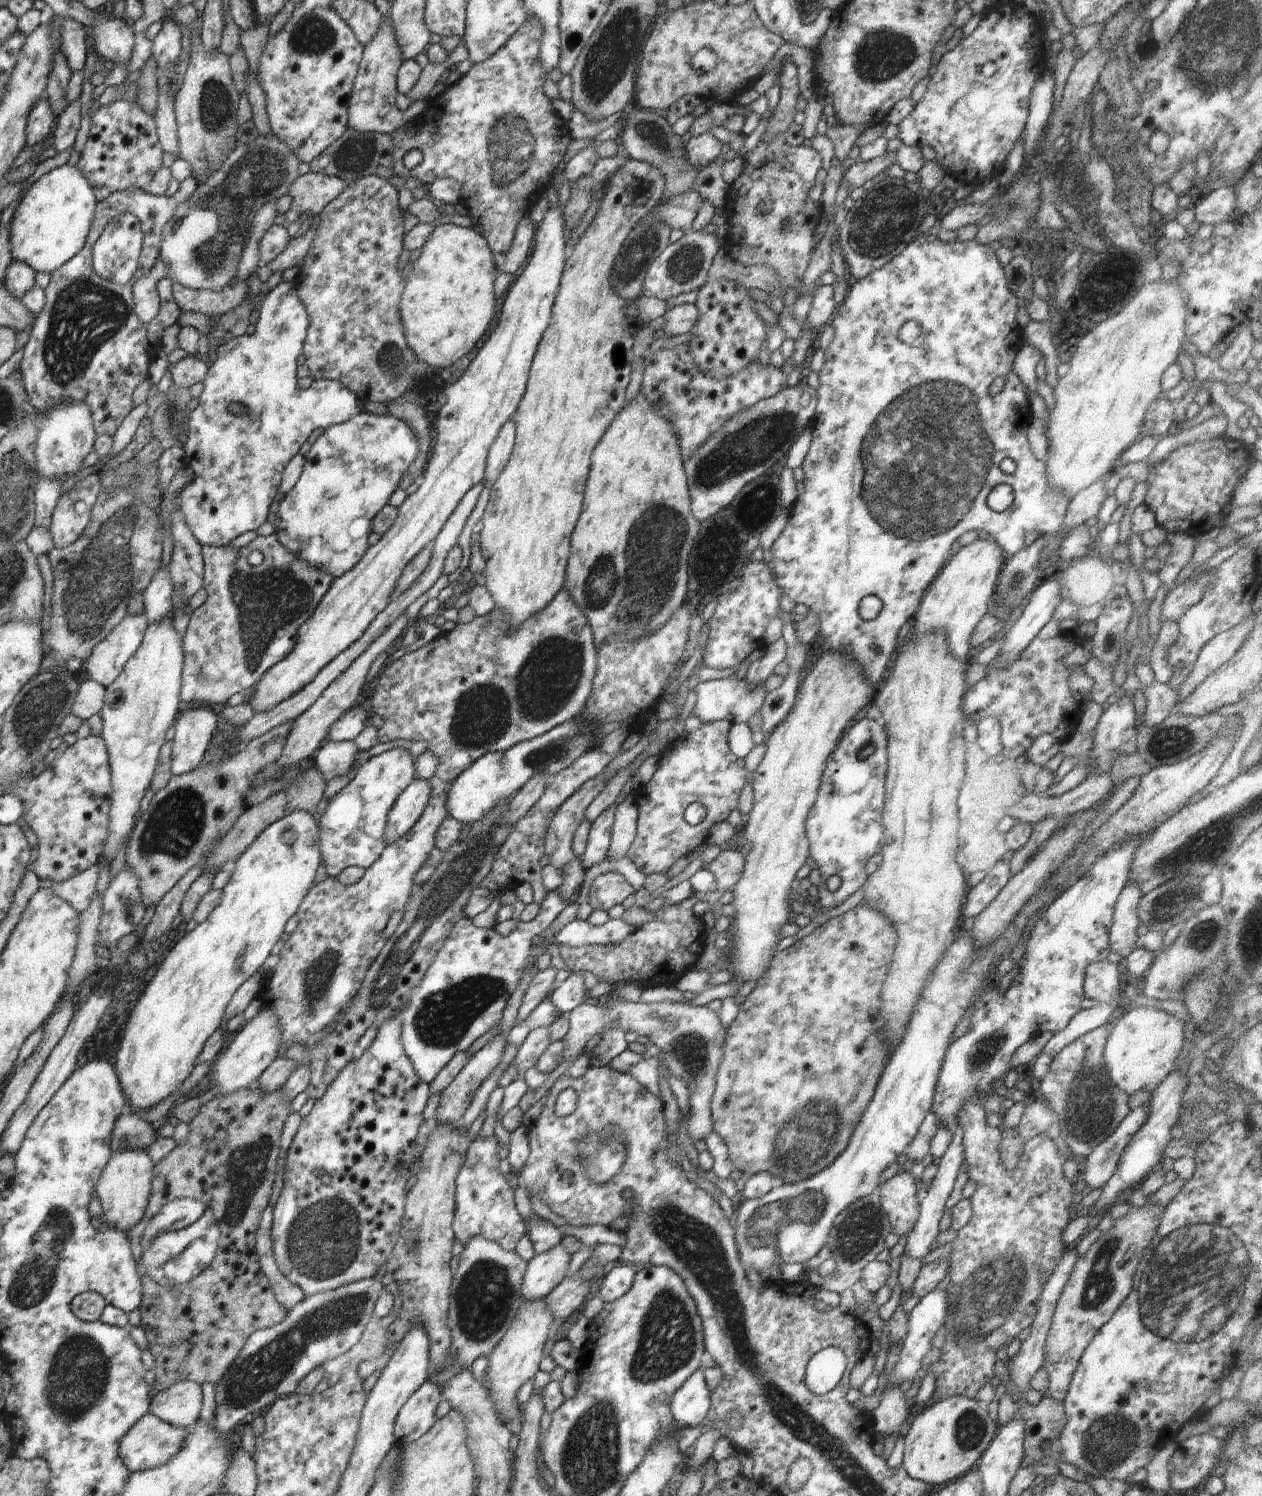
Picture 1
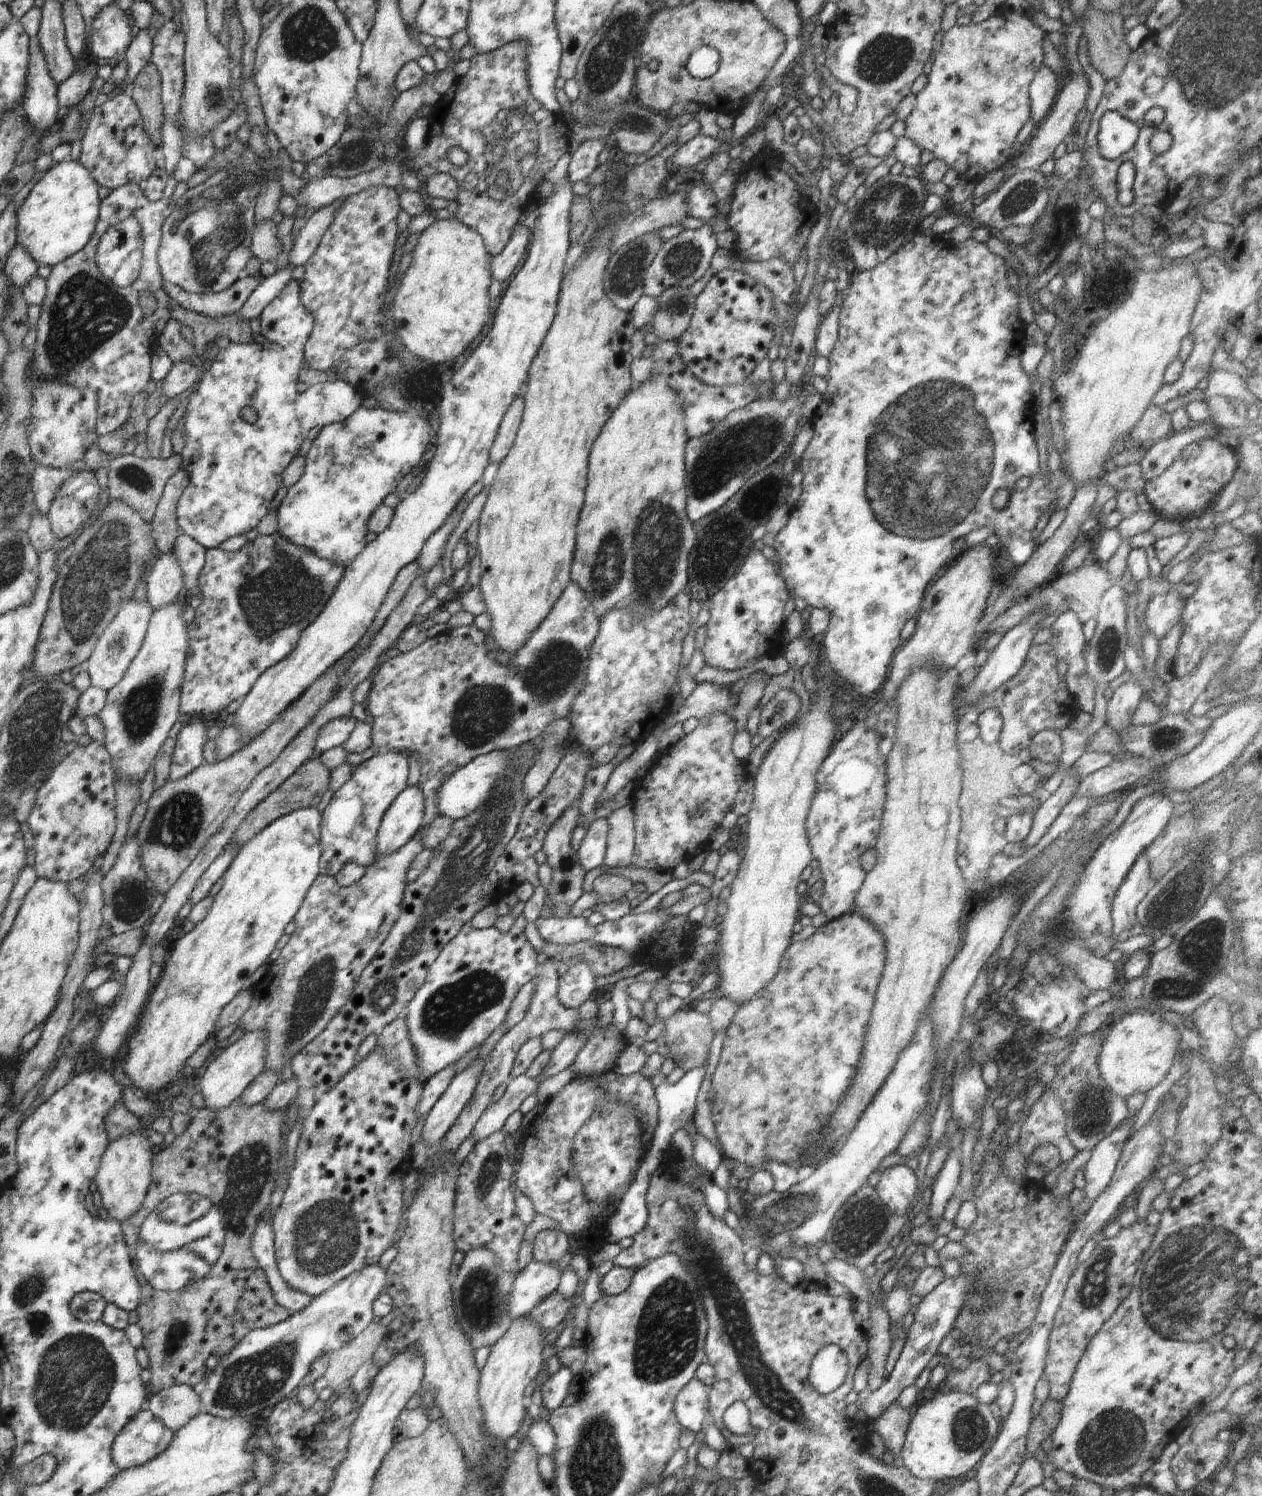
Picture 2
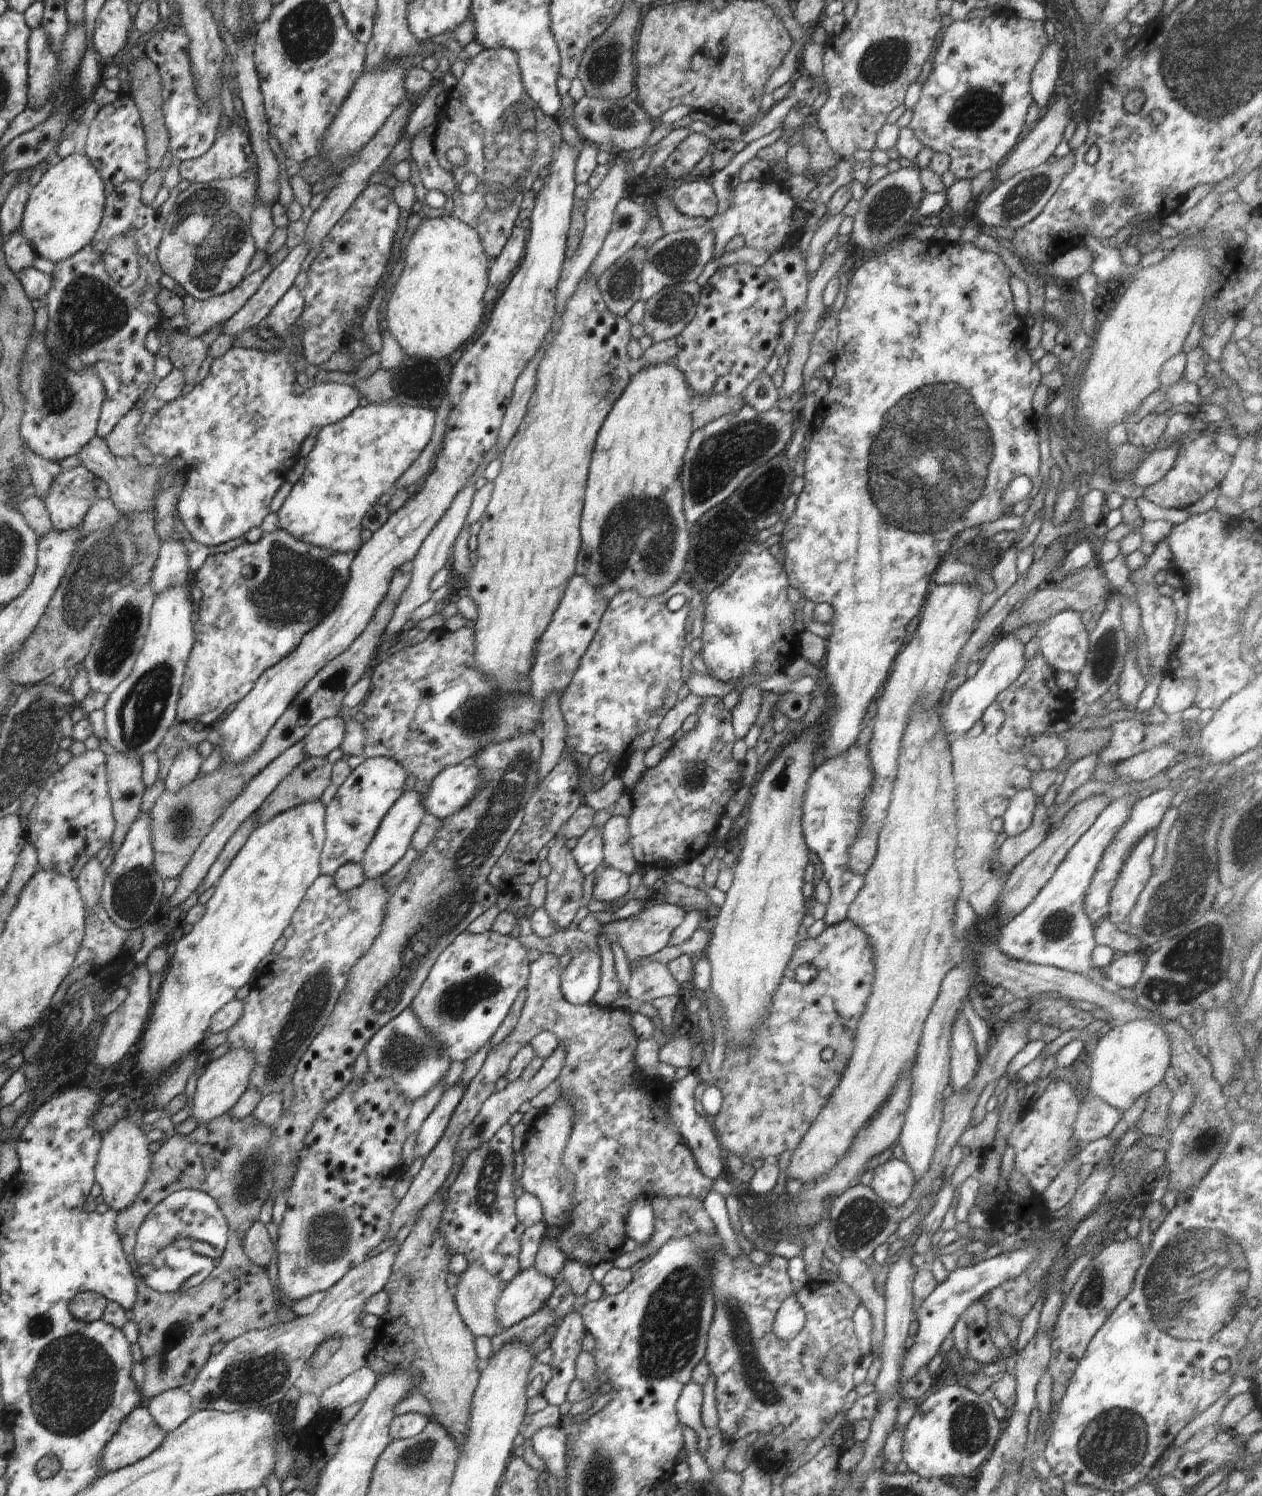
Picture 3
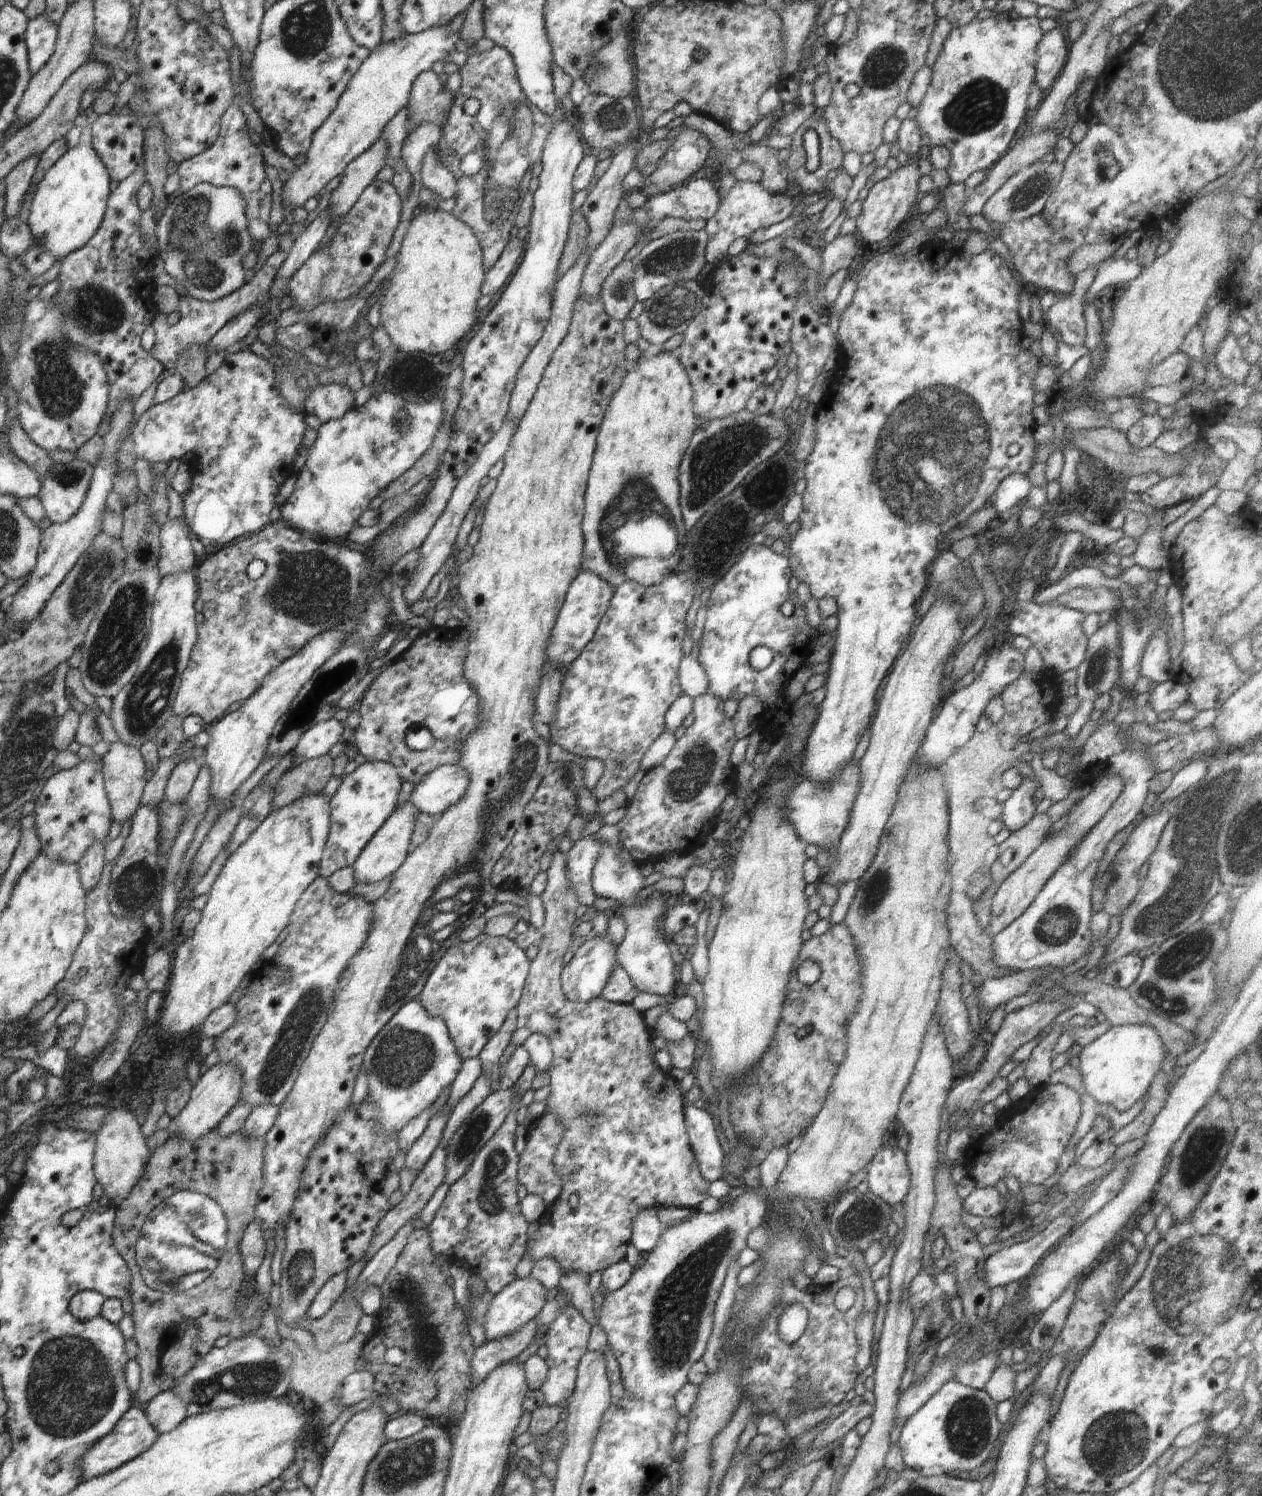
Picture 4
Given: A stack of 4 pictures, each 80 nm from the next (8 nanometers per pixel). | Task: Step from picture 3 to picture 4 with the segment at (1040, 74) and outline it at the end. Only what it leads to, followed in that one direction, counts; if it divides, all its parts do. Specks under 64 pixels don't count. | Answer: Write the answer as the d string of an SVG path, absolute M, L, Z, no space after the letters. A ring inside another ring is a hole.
M1059 25L1044 33L1037 46L1035 82L1044 93L1052 88L1066 64L1069 51L1064 40L1064 28L1065 26Z

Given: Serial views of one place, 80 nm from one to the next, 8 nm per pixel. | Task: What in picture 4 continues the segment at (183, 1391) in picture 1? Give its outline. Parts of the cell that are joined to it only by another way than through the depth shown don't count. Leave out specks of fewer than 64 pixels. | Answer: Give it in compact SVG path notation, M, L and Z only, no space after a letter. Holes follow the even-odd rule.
M173 1389L157 1394L152 1400L143 1405L143 1410L159 1433L174 1430L186 1417L186 1401Z

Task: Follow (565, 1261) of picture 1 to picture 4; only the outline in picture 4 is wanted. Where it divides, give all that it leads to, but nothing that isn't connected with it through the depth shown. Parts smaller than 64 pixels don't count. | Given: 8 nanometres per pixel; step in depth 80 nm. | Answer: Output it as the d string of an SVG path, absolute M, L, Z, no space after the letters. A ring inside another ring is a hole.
M531 1274L517 1277L492 1299L483 1322L488 1341L512 1334L532 1320L546 1303L548 1289Z

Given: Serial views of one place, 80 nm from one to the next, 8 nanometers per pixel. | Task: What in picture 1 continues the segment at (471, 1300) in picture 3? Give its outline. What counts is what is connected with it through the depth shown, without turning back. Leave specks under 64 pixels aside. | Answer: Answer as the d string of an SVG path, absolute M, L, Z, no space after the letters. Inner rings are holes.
M472 1237L463 1247L459 1254L459 1266L452 1277L451 1301L449 1302L449 1315L447 1327L451 1334L451 1357L447 1360L447 1365L443 1369L438 1369L428 1382L434 1383L439 1389L441 1385L449 1382L452 1376L465 1369L468 1371L472 1363L480 1357L488 1356L496 1345L502 1340L509 1328L509 1319L516 1315L518 1307L521 1305L521 1286L523 1276L526 1272L528 1262L523 1260L516 1251L507 1251L497 1242L486 1240L482 1237Z

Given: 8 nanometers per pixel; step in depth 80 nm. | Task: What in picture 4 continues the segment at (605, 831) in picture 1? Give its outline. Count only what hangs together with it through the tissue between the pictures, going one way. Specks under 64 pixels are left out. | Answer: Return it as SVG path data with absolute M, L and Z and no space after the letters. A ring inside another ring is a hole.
M587 835L577 840L567 855L567 875L579 904L593 906L596 894L591 885L591 876L601 848L596 835Z

